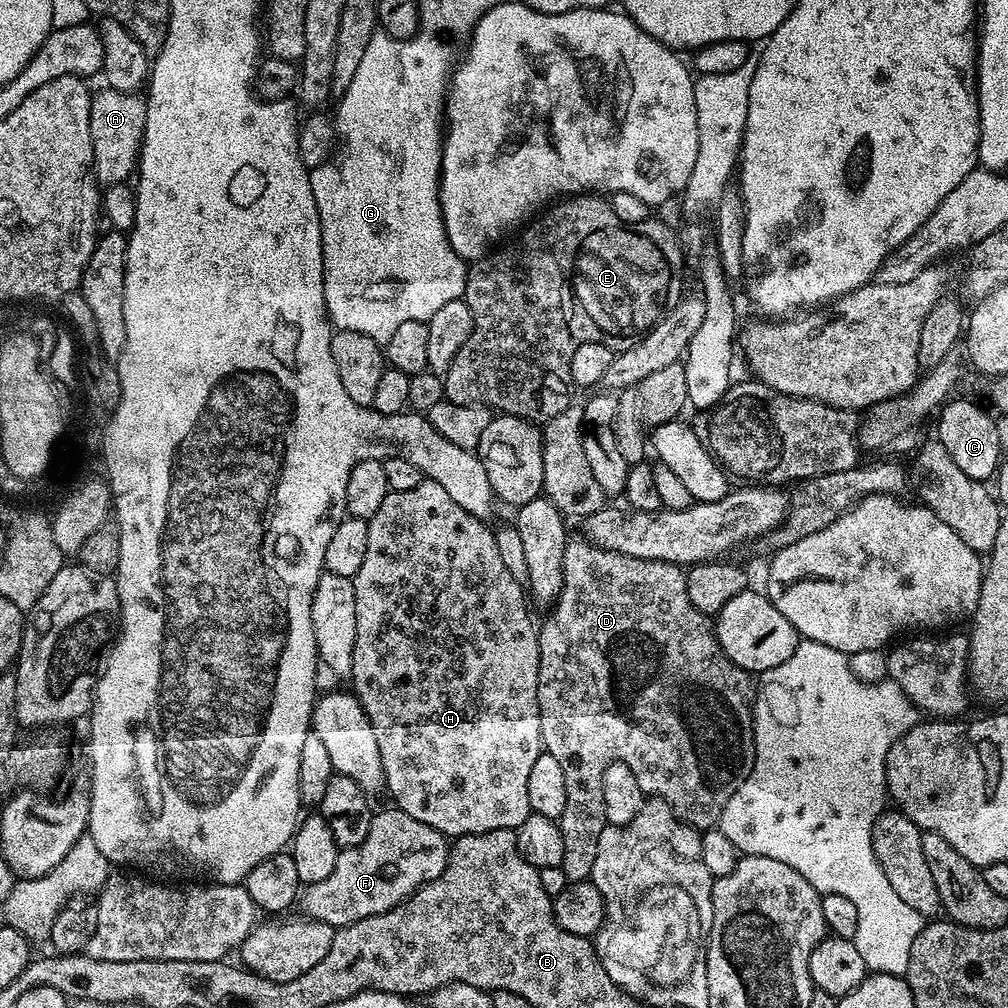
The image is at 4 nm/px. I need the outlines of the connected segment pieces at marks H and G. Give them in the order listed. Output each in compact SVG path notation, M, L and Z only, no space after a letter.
M425 478L421 484L414 486L414 490L402 490L401 492L390 492L386 498L382 498L382 506L378 506L378 514L374 514L368 521L368 533L370 542L366 542L366 558L358 570L358 574L352 577L354 586L354 614L356 615L356 637L354 638L354 666L350 677L351 691L357 700L360 701L362 710L366 718L370 718L370 726L374 726L374 738L378 738L378 754L382 754L382 766L384 767L384 783L387 795L392 795L395 807L402 809L410 818L418 818L426 826L438 830L441 834L449 838L465 836L466 834L486 834L490 830L502 830L511 828L513 830L522 826L526 818L533 815L530 806L530 770L534 762L538 762L542 745L540 743L540 707L538 706L538 666L540 665L540 634L537 625L532 625L532 616L528 613L529 601L526 599L526 590L517 580L510 575L510 570L506 570L506 565L502 563L502 554L498 554L498 542L493 529L488 529L489 525L480 520L474 514L462 510L438 482Z
M377 30L366 45L366 54L362 54L362 62L358 62L358 70L350 86L335 101L336 135L338 147L325 164L311 169L310 190L314 190L314 202L320 215L322 230L322 254L324 255L324 301L328 307L328 318L333 329L354 334L366 334L366 338L375 344L386 346L390 342L390 334L402 326L402 322L423 320L427 322L446 302L454 302L464 295L468 268L465 260L450 246L444 229L444 219L440 213L440 150L442 147L442 117L446 103L446 85L450 79L450 64L448 68L448 52L444 49L444 40L436 32L417 31L408 40L394 40Z

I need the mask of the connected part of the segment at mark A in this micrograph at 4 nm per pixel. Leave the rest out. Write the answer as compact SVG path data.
M104 86L101 87L101 92L98 91L92 97L92 105L90 106L90 146L94 146L94 162L92 163L92 170L96 174L97 181L101 185L109 186L114 183L125 183L133 175L134 169L138 164L138 157L140 155L140 143L144 137L144 123L146 122L146 100L143 95L137 94L135 92L119 92L113 88Z

